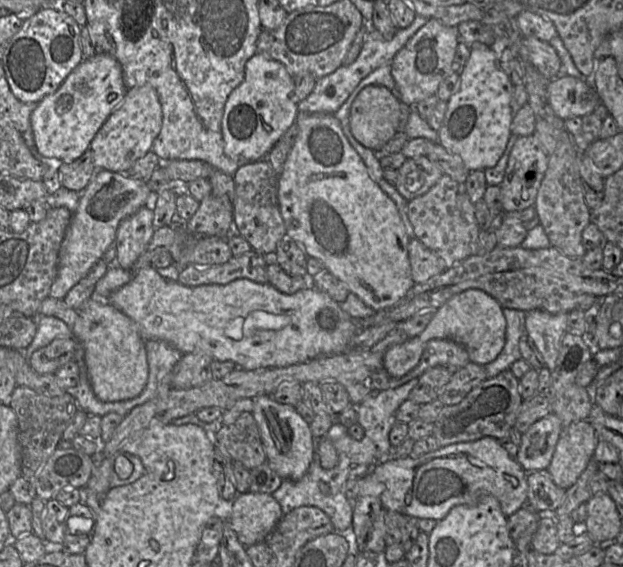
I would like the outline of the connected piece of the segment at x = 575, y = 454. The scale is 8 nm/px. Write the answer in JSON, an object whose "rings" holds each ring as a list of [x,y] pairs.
{"rings":[[[587,420],[564,427],[548,466],[554,483],[565,490],[575,484],[594,457],[599,438]]]}

